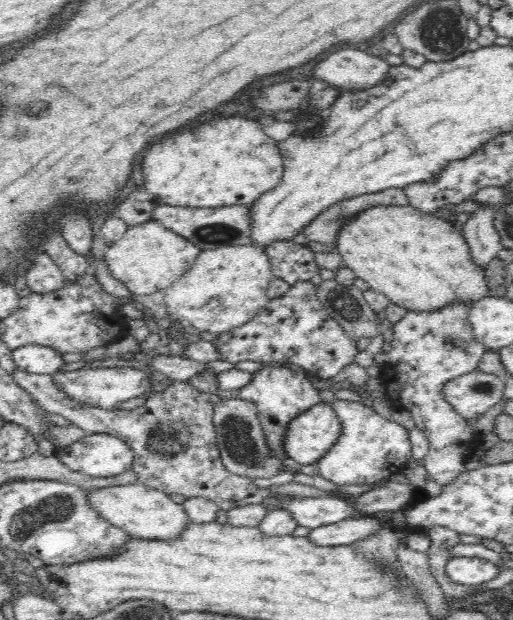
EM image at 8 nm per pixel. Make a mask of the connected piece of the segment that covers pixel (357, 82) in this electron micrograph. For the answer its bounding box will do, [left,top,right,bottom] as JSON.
[315,48,389,92]

